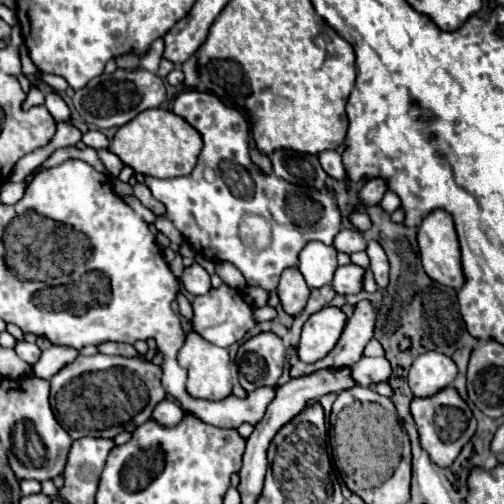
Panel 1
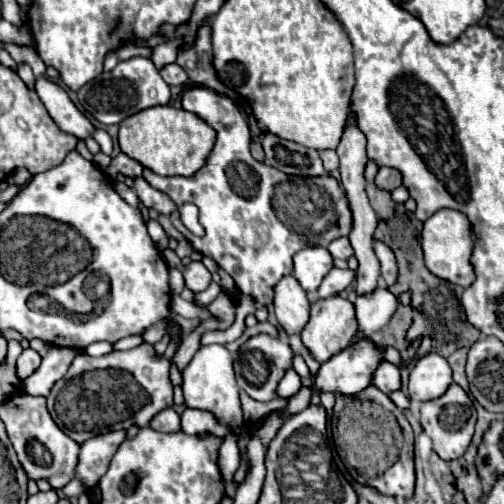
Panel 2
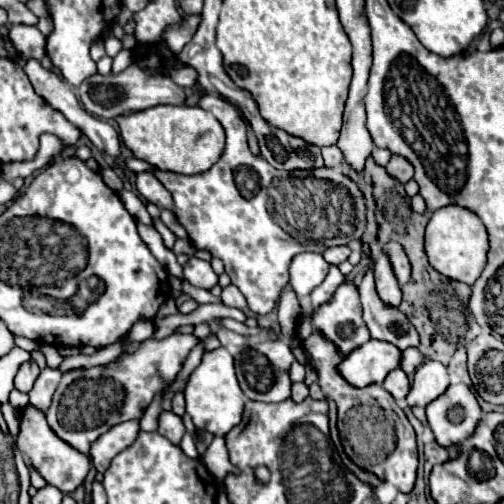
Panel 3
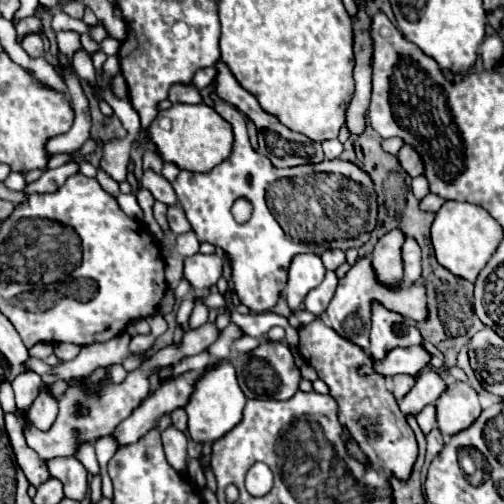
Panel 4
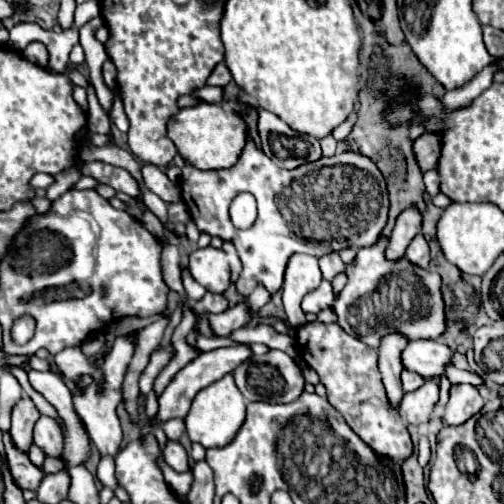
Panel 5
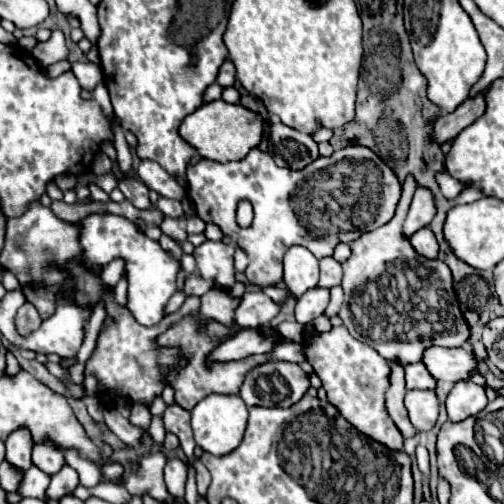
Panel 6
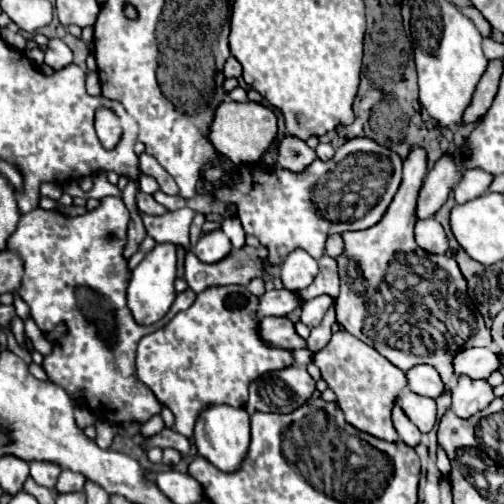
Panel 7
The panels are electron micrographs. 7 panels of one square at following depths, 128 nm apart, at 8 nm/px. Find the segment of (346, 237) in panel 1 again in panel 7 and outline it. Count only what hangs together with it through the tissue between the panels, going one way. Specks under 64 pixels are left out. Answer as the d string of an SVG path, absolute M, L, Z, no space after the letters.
M324 254L318 260L318 264L320 264L320 272L318 272L316 280L308 288L298 292L302 302L306 302L310 298L316 298L316 296L322 296L322 294L328 294L332 298L338 296L338 268L336 268L336 260L330 258L328 254Z

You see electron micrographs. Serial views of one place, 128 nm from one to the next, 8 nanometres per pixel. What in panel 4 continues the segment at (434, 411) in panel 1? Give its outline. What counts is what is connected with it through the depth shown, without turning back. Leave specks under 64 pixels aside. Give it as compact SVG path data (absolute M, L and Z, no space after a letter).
M452 382L436 400L436 420L444 436L452 436L468 428L480 416L480 402L476 390L468 382Z

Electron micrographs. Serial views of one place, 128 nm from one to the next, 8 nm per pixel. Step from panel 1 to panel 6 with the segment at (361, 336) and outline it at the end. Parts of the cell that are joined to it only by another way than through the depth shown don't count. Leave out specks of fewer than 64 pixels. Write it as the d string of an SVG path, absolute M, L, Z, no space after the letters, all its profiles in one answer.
M418 186L414 192L414 198L412 198L406 222L404 222L404 234L412 236L416 230L428 226L432 222L434 214L436 214L434 194L428 188Z

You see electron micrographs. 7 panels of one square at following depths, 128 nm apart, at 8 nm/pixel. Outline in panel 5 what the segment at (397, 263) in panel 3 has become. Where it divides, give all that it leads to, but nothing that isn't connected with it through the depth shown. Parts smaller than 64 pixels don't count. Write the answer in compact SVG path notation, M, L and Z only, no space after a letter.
M422 234L414 236L414 240L406 248L406 256L408 256L408 260L412 260L412 264L420 264L420 268L428 268L430 248L428 248L428 242Z

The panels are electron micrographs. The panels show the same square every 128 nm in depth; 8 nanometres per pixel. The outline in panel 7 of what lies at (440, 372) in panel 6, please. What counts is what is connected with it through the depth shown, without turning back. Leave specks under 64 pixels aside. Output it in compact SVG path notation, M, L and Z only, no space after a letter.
M466 348L454 360L456 376L466 374L470 378L490 378L490 374L496 372L500 366L502 364L498 354L490 348Z

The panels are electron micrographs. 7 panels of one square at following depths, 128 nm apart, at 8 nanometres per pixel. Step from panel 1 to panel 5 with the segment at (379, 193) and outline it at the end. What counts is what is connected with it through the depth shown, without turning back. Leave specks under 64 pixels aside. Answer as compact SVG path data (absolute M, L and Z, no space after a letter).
M424 132L418 140L414 140L414 152L416 152L422 172L426 172L438 164L440 148L442 148L440 132Z

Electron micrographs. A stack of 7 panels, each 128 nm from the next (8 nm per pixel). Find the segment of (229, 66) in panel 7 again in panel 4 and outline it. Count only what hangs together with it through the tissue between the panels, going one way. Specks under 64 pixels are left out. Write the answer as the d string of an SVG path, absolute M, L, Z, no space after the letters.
M210 66L210 68L202 68L200 72L196 72L192 84L194 84L196 88L206 88L206 86L210 86L210 84L216 80L216 74L218 74L218 70L216 70L214 66Z

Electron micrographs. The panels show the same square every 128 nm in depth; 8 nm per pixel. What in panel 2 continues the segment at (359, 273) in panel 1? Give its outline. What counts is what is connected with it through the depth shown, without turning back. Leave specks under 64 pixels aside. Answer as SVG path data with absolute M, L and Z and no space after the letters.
M332 268L332 270L324 276L324 280L322 280L322 284L320 284L320 288L318 288L318 296L320 296L320 298L330 298L330 296L334 296L334 294L340 294L346 286L352 284L354 274L356 274L356 272L352 272L352 270Z

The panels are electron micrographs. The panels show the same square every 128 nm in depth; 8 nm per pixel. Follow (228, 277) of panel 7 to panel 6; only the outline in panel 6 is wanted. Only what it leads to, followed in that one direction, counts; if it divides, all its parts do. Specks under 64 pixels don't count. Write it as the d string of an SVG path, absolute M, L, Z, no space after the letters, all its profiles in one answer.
M190 274L188 278L186 278L186 284L184 284L184 292L190 296L190 294L194 294L194 296L202 296L202 294L206 294L210 288L214 288L214 280L204 280L202 276L198 276L198 274Z

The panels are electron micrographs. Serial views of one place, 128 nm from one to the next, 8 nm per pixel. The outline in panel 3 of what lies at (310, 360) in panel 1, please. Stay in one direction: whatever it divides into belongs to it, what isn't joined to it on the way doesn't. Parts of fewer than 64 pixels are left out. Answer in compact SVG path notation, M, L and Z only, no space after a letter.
M348 280L338 286L330 302L314 310L312 322L314 328L328 336L344 356L370 340L368 328L360 312L358 288L354 286L354 282Z

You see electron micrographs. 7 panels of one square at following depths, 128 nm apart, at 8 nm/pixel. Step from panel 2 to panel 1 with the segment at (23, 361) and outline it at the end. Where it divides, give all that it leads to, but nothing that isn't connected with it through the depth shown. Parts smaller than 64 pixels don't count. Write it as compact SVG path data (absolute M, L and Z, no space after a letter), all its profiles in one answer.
M18 342L14 350L16 350L16 354L18 354L24 362L28 362L30 366L32 366L32 364L36 364L36 362L38 362L38 358L40 358L40 348L38 348L36 344Z

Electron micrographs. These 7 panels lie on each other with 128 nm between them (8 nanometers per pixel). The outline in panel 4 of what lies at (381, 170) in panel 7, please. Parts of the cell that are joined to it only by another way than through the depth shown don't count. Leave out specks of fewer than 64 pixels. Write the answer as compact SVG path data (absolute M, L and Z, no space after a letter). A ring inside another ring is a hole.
M218 100L214 110L232 124L234 128L234 150L228 160L218 164L214 170L206 174L198 172L188 172L180 170L178 178L172 182L180 206L186 212L188 222L192 224L192 230L196 232L200 242L210 242L214 246L220 246L232 260L232 280L234 280L234 290L236 296L240 298L242 304L246 304L252 312L268 312L274 308L278 302L280 292L285 289L288 278L288 266L290 260L300 254L300 252L326 252L328 248L360 248L370 240L372 230L376 228L378 220L378 202L376 202L376 190L372 184L372 178L368 172L360 170L352 162L346 160L324 160L320 164L306 164L306 166L296 166L296 168L274 168L272 162L254 152L248 140L246 132L246 120L244 114L234 108L228 102ZM246 196L254 204L254 214L246 224L238 224L230 208L236 198Z

